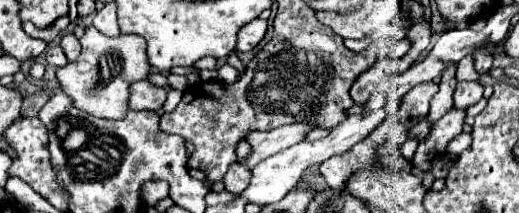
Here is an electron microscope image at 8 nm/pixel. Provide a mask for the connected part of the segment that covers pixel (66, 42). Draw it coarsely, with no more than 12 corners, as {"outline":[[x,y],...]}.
{"outline":[[73,34],[61,38],[61,48],[69,62],[81,52],[81,44]]}

